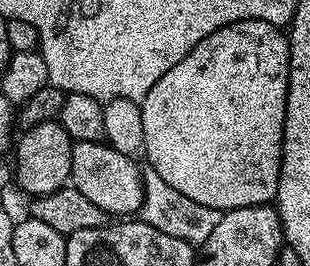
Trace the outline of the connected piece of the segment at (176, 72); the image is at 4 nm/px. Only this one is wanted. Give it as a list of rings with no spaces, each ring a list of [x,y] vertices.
[[[245,20],[245,21],[244,21],[244,22],[234,22],[234,23],[233,23],[233,24],[229,24],[229,25],[228,25],[228,26],[226,26],[226,27],[225,27],[225,28],[221,28],[221,29],[220,29],[220,30],[218,30],[218,31],[217,31],[217,32],[213,32],[213,36],[205,36],[205,40],[201,40],[201,44],[197,44],[197,48],[193,48],[193,52],[189,52],[189,56],[185,56],[185,60],[180,60],[180,61],[179,61],[179,63],[177,63],[177,64],[173,64],[173,68],[169,68],[169,72],[165,72],[165,76],[161,76],[161,80],[157,80],[157,84],[153,84],[153,88],[149,88],[149,92],[148,92],[148,93],[147,93],[147,94],[146,94],[146,95],[145,95],[145,97],[143,97],[143,99],[142,99],[142,100],[141,100],[141,105],[142,105],[142,108],[143,108],[143,111],[142,111],[142,112],[141,112],[141,128],[142,128],[142,129],[143,129],[143,131],[144,131],[144,132],[145,132],[145,140],[144,140],[144,141],[143,141],[143,148],[142,148],[142,153],[143,153],[143,154],[144,154],[144,155],[146,155],[146,154],[147,154],[147,157],[145,157],[145,162],[146,162],[146,163],[147,163],[147,164],[149,164],[149,165],[152,165],[152,166],[153,166],[153,168],[154,168],[154,169],[155,169],[155,170],[156,170],[156,172],[157,172],[157,175],[158,175],[158,176],[161,176],[161,179],[162,179],[162,180],[165,180],[165,182],[166,182],[166,183],[167,183],[167,184],[169,184],[169,185],[170,185],[170,187],[172,187],[172,188],[175,188],[175,189],[176,189],[176,190],[177,190],[177,192],[181,192],[181,194],[182,194],[182,195],[184,195],[184,196],[189,196],[189,199],[191,199],[191,200],[195,200],[195,201],[196,201],[196,202],[197,202],[197,203],[199,203],[199,204],[205,204],[205,206],[206,206],[206,207],[210,207],[210,208],[215,208],[215,209],[219,209],[219,210],[222,210],[222,211],[224,211],[224,212],[226,212],[226,211],[229,211],[229,210],[236,210],[236,209],[237,209],[237,208],[245,208],[245,207],[246,207],[246,206],[265,206],[265,205],[268,205],[268,204],[271,204],[271,203],[274,203],[274,201],[275,201],[275,193],[276,193],[276,192],[277,192],[277,184],[278,184],[278,183],[279,183],[279,177],[280,177],[280,176],[281,176],[281,164],[282,164],[282,163],[283,163],[283,133],[284,133],[284,132],[285,132],[285,108],[286,108],[286,107],[287,107],[287,89],[288,89],[288,88],[289,88],[289,72],[290,72],[290,71],[291,71],[291,43],[290,43],[290,41],[289,41],[289,38],[288,38],[288,35],[287,35],[287,34],[286,34],[286,33],[284,33],[284,31],[283,31],[283,30],[282,30],[282,29],[280,29],[280,27],[277,27],[277,26],[274,26],[274,25],[273,25],[273,24],[269,24],[269,23],[268,23],[268,22],[266,22],[266,21],[265,21],[265,20]]]

